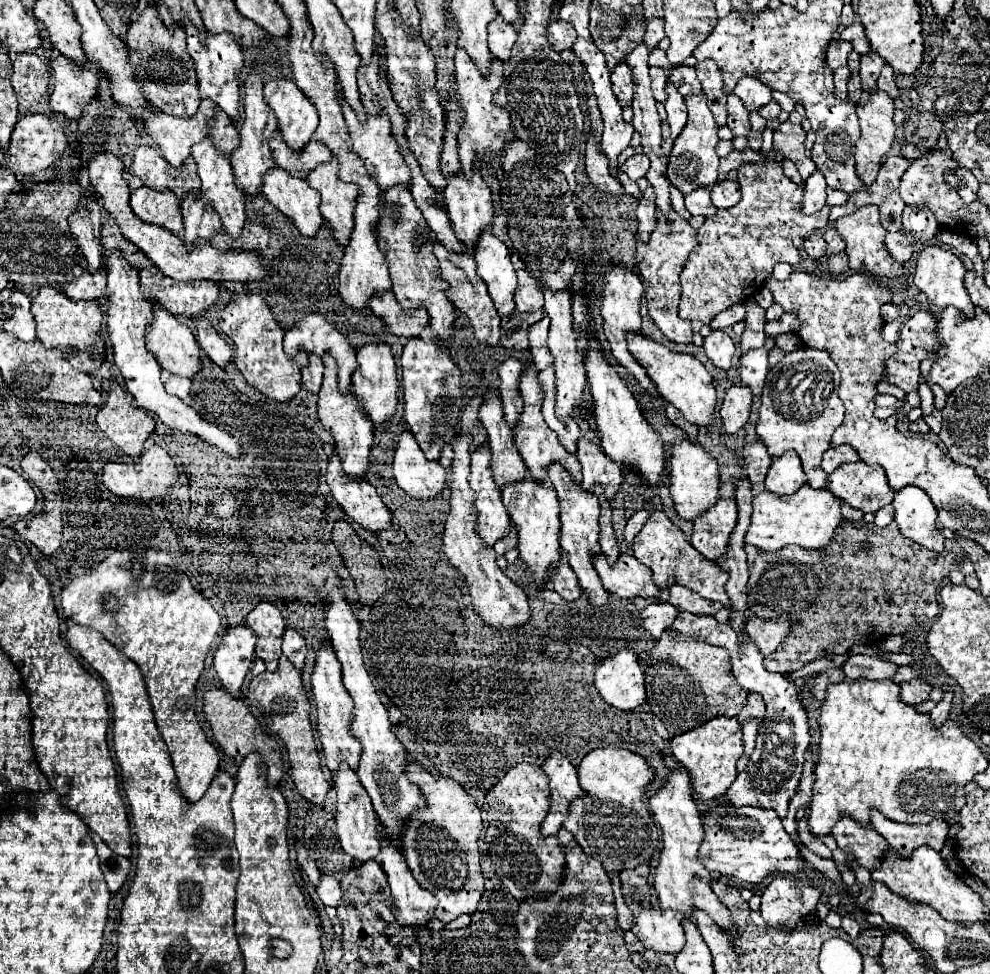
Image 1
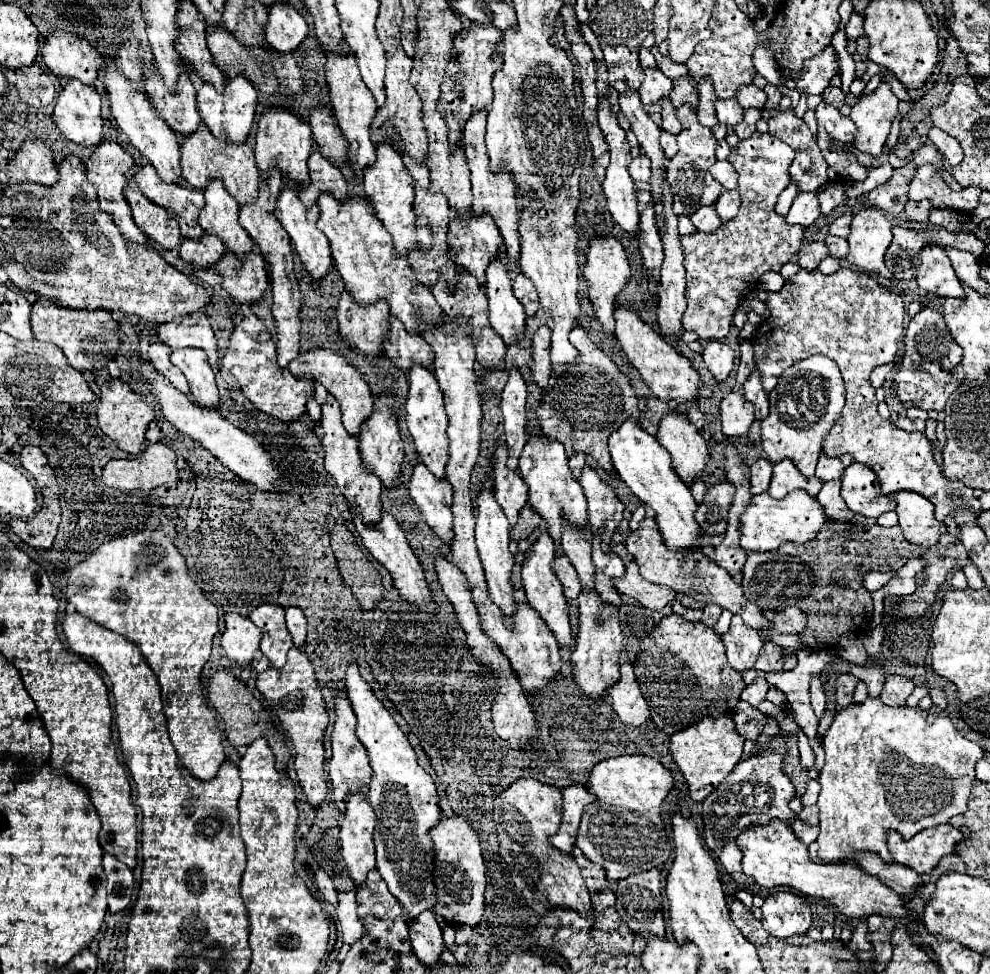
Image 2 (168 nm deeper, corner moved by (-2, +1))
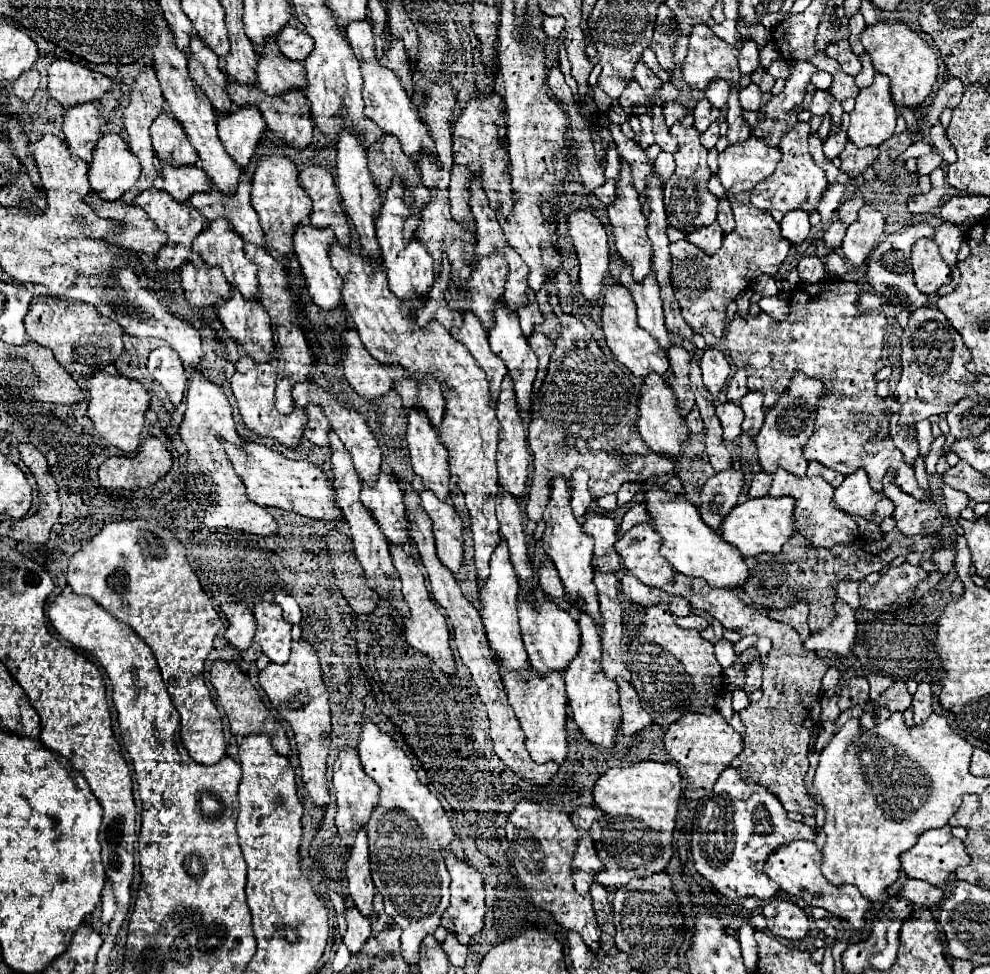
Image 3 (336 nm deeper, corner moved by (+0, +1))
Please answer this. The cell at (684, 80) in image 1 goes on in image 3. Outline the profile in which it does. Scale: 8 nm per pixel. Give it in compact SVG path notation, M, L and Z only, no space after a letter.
M667 102L663 106L663 114L665 114L667 126L673 126L675 122L681 122L683 126L693 126L693 114L675 102Z

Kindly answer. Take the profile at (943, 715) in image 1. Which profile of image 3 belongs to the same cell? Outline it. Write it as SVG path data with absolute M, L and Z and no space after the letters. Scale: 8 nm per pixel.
M921 682L917 686L917 692L913 694L913 720L915 720L915 724L921 724L923 720L927 720L931 716L931 712L933 712L931 698L933 698L931 686Z

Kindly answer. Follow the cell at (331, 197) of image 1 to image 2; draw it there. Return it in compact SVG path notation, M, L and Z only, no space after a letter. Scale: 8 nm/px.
M331 192L319 194L319 220L317 228L325 232L331 244L331 254L335 260L335 268L345 280L345 288L353 294L359 304L373 304L381 298L387 298L391 306L391 314L395 314L407 330L419 334L417 318L435 324L441 318L441 308L433 298L431 290L415 278L405 256L393 256L393 238L385 230L383 222L373 214L371 202L363 196L347 196L337 200Z

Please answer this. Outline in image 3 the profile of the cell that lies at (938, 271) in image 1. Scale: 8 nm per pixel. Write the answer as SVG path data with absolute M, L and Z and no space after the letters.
M923 238L913 244L911 266L915 274L915 284L923 294L937 292L945 282L951 280L951 268L945 266L935 240Z

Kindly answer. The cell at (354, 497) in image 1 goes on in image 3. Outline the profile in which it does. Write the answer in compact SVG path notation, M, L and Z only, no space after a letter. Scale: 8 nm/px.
M391 546L391 554L393 554L393 564L397 566L397 572L399 572L399 578L401 578L403 598L409 604L409 610L411 610L409 630L405 630L407 644L413 646L417 652L421 652L423 656L433 658L435 664L439 666L439 670L445 676L455 676L457 674L457 668L455 668L453 652L451 652L451 646L449 646L449 630L447 630L445 616L439 612L439 608L433 602L433 598L429 598L429 592L425 588L425 578L421 576L415 560L411 556L407 556L401 546Z

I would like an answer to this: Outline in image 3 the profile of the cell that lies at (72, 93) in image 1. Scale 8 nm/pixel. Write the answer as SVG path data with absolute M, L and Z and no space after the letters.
M89 102L85 106L67 108L63 118L63 132L65 132L65 142L69 152L81 158L83 162L91 164L93 150L97 146L97 140L101 138L95 104Z

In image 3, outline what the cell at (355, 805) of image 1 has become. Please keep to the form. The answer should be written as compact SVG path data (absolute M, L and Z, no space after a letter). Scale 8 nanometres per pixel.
M357 834L357 842L351 848L351 858L347 862L347 880L349 880L349 896L353 898L359 912L365 918L369 918L373 912L375 886L373 886L371 868L369 868L367 834Z

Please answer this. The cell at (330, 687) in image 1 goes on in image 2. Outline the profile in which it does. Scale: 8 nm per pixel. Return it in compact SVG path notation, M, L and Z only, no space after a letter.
M333 690L335 694L335 724L333 724L333 734L331 734L331 760L329 760L329 778L333 784L333 798L337 802L337 808L343 812L345 800L355 794L355 790L367 794L369 782L371 782L371 766L367 758L365 746L359 742L355 730L355 714L351 710L351 702L343 690Z

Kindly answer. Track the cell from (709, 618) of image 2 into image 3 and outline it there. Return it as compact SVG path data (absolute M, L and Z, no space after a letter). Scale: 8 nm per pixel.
M713 620L713 622L709 624L709 628L705 628L705 630L701 632L701 636L703 636L705 640L709 640L711 644L715 644L715 642L719 642L719 640L723 638L723 626L721 626L717 620Z

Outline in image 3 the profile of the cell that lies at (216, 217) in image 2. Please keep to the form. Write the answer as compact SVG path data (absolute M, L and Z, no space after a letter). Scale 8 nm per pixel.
M223 218L223 220L217 220L217 222L211 222L211 224L193 240L193 252L201 254L203 264L205 264L207 268L215 268L215 266L221 268L225 280L229 282L229 286L237 288L245 300L257 300L257 298L259 298L257 266L253 266L253 262L249 262L249 260L245 258L243 242L241 242L241 238L237 238L237 234L233 234L233 230L231 230L229 222L225 222L225 218Z

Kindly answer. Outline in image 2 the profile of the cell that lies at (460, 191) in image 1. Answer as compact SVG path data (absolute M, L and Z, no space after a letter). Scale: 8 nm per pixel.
M469 214L467 218L451 218L447 232L447 242L451 246L451 258L457 268L465 268L471 272L479 284L483 284L483 274L487 270L487 262L495 258L499 246L503 242L499 228L491 214Z

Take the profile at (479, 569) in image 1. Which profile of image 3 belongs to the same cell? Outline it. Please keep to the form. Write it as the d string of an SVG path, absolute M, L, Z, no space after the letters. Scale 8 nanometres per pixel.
M509 670L501 672L503 684L509 696L509 704L515 710L515 716L525 732L525 744L529 756L535 764L557 762L563 764L569 746L565 736L565 722L567 722L567 696L565 696L565 682L561 674L549 674L549 678L537 678L533 670L529 670L529 680L523 680L521 674L513 674Z

